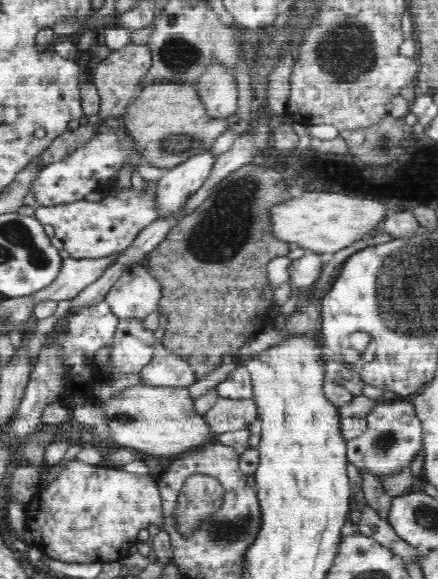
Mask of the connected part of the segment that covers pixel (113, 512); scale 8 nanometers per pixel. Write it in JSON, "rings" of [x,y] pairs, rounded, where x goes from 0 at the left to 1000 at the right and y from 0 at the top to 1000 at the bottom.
{"rings":[[[167,793],[151,798],[132,826],[105,843],[91,839],[82,855],[59,870],[57,914],[78,959],[105,959],[142,971],[265,971],[295,959],[297,946],[315,936],[315,919],[352,905],[377,905],[368,874],[361,829],[349,819],[317,822],[279,808],[208,803]]]}

